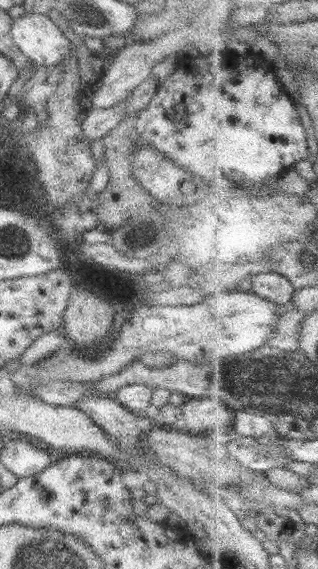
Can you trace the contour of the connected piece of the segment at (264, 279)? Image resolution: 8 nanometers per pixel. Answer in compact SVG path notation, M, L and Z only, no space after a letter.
M275 271L246 278L240 282L257 295L280 304L289 303L297 293L293 281Z

